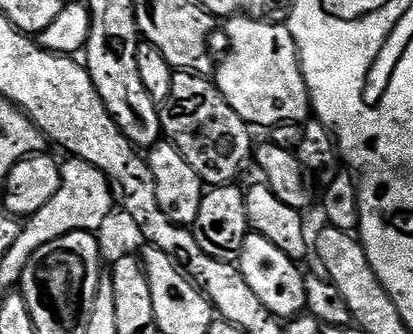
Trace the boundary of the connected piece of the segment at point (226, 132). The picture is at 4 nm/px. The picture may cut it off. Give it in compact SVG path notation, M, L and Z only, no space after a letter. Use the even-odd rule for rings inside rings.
M176 71L173 75L173 91L169 91L169 99L162 102L159 111L159 121L163 125L166 140L176 145L185 155L189 167L197 171L204 186L229 185L236 180L235 176L243 169L243 164L249 161L253 153L251 143L252 126L243 121L242 117L233 111L233 107L222 97L214 80L198 73Z

